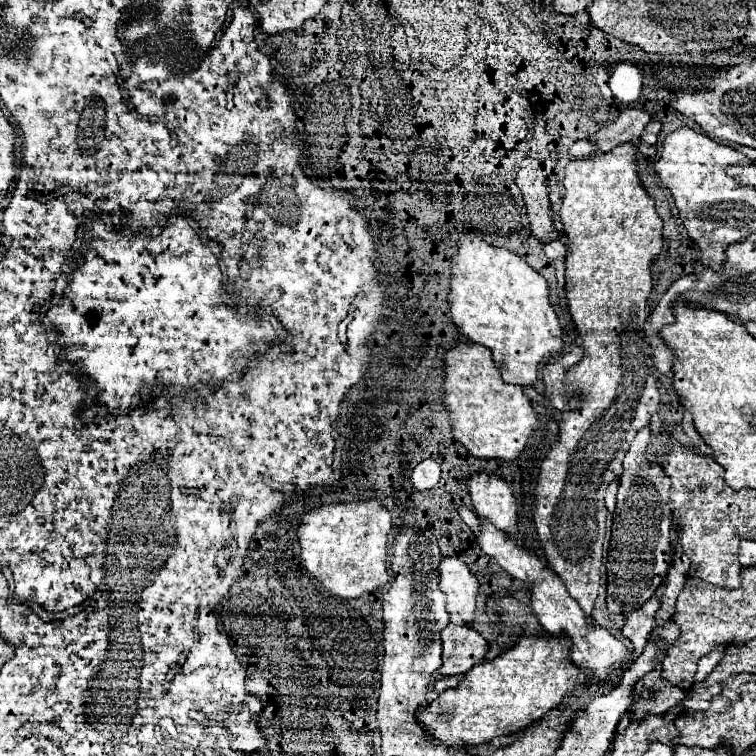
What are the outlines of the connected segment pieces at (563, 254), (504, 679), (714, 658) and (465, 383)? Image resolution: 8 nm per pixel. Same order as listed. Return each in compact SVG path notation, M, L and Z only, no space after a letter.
M552 241L552 243L546 243L544 245L544 253L550 257L550 259L566 259L570 255L570 249L566 243L562 241Z
M540 635L540 637L520 637L520 641L508 649L506 653L494 657L492 661L482 661L474 665L464 679L454 689L446 689L438 699L434 699L428 707L418 711L418 721L428 727L430 737L442 741L450 747L462 745L478 745L488 743L494 737L510 735L526 729L540 717L544 717L550 709L556 709L564 697L568 697L574 689L588 685L588 675L570 661L570 639L556 635Z
M714 649L714 653L708 653L708 655L703 656L698 661L694 683L702 683L712 673L712 669L718 665L718 661L722 657L724 657L724 653L718 651L718 649Z
M456 343L446 355L444 403L450 411L456 439L478 459L498 459L514 463L530 437L538 431L540 419L532 409L530 399L520 385L510 385L502 379L490 349L476 343Z

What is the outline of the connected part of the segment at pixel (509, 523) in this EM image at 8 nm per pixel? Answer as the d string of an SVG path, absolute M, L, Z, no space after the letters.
M478 473L468 481L468 491L478 517L490 521L496 529L510 533L518 527L518 505L504 479Z

